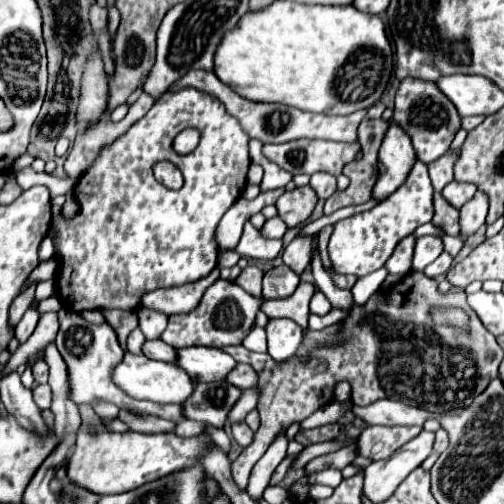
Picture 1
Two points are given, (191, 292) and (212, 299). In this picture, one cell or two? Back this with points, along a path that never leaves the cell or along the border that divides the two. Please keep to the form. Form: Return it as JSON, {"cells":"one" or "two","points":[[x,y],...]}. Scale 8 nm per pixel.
{"cells":"two","points":[[168,316],[193,312],[202,300],[202,295],[206,292],[206,289],[209,289],[210,285],[213,285],[220,278]]}

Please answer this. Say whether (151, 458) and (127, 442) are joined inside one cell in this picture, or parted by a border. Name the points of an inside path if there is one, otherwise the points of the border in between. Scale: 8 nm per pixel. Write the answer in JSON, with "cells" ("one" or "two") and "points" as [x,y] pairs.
{"cells":"one","points":[[150,462],[137,471]]}

